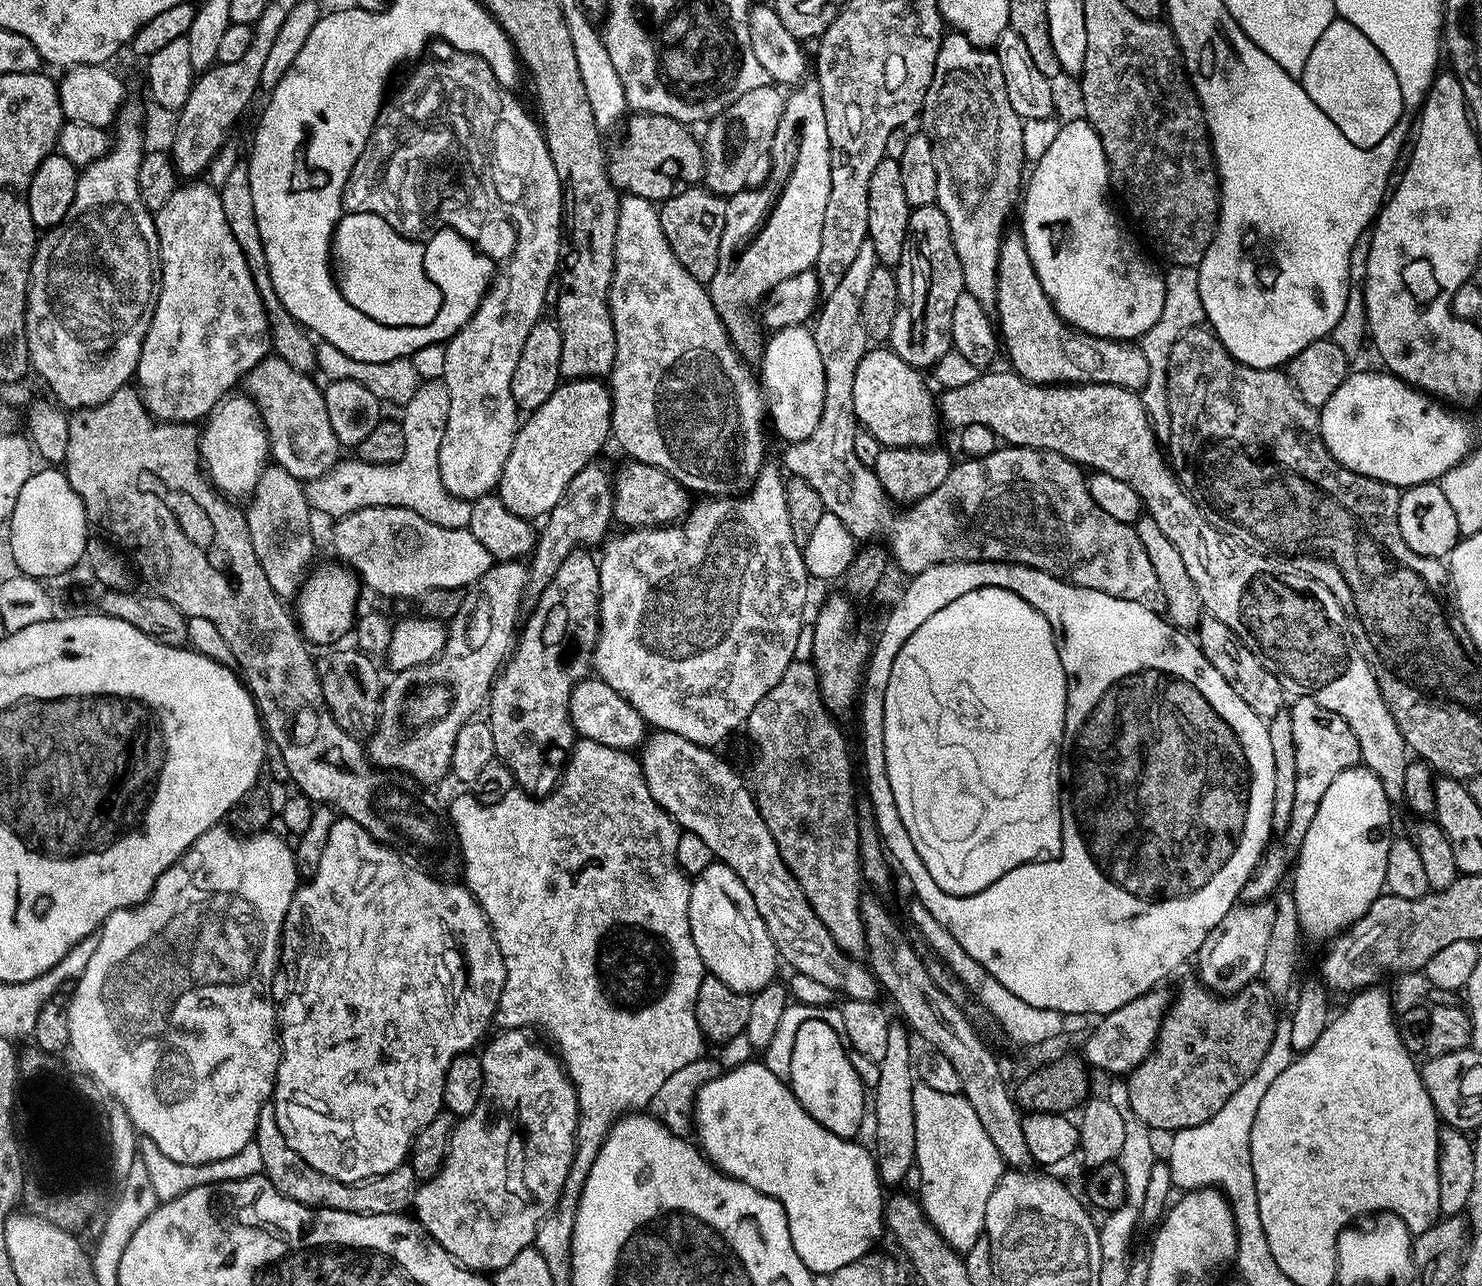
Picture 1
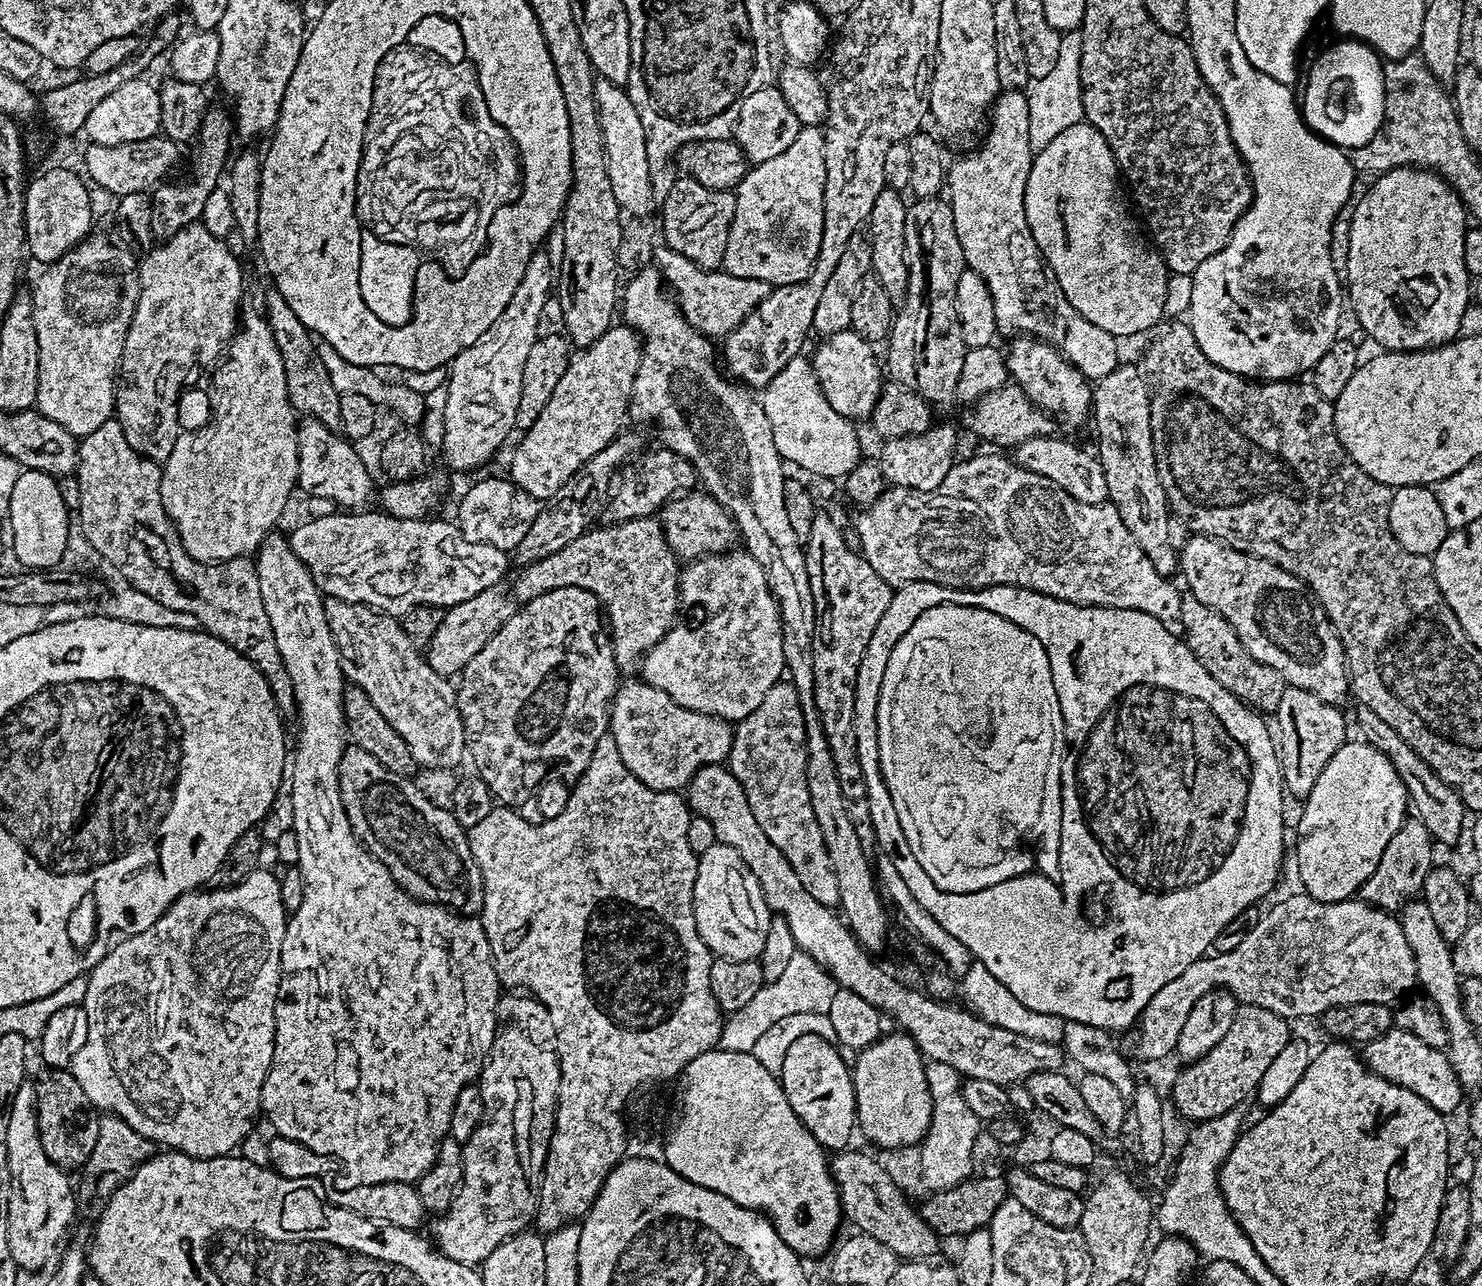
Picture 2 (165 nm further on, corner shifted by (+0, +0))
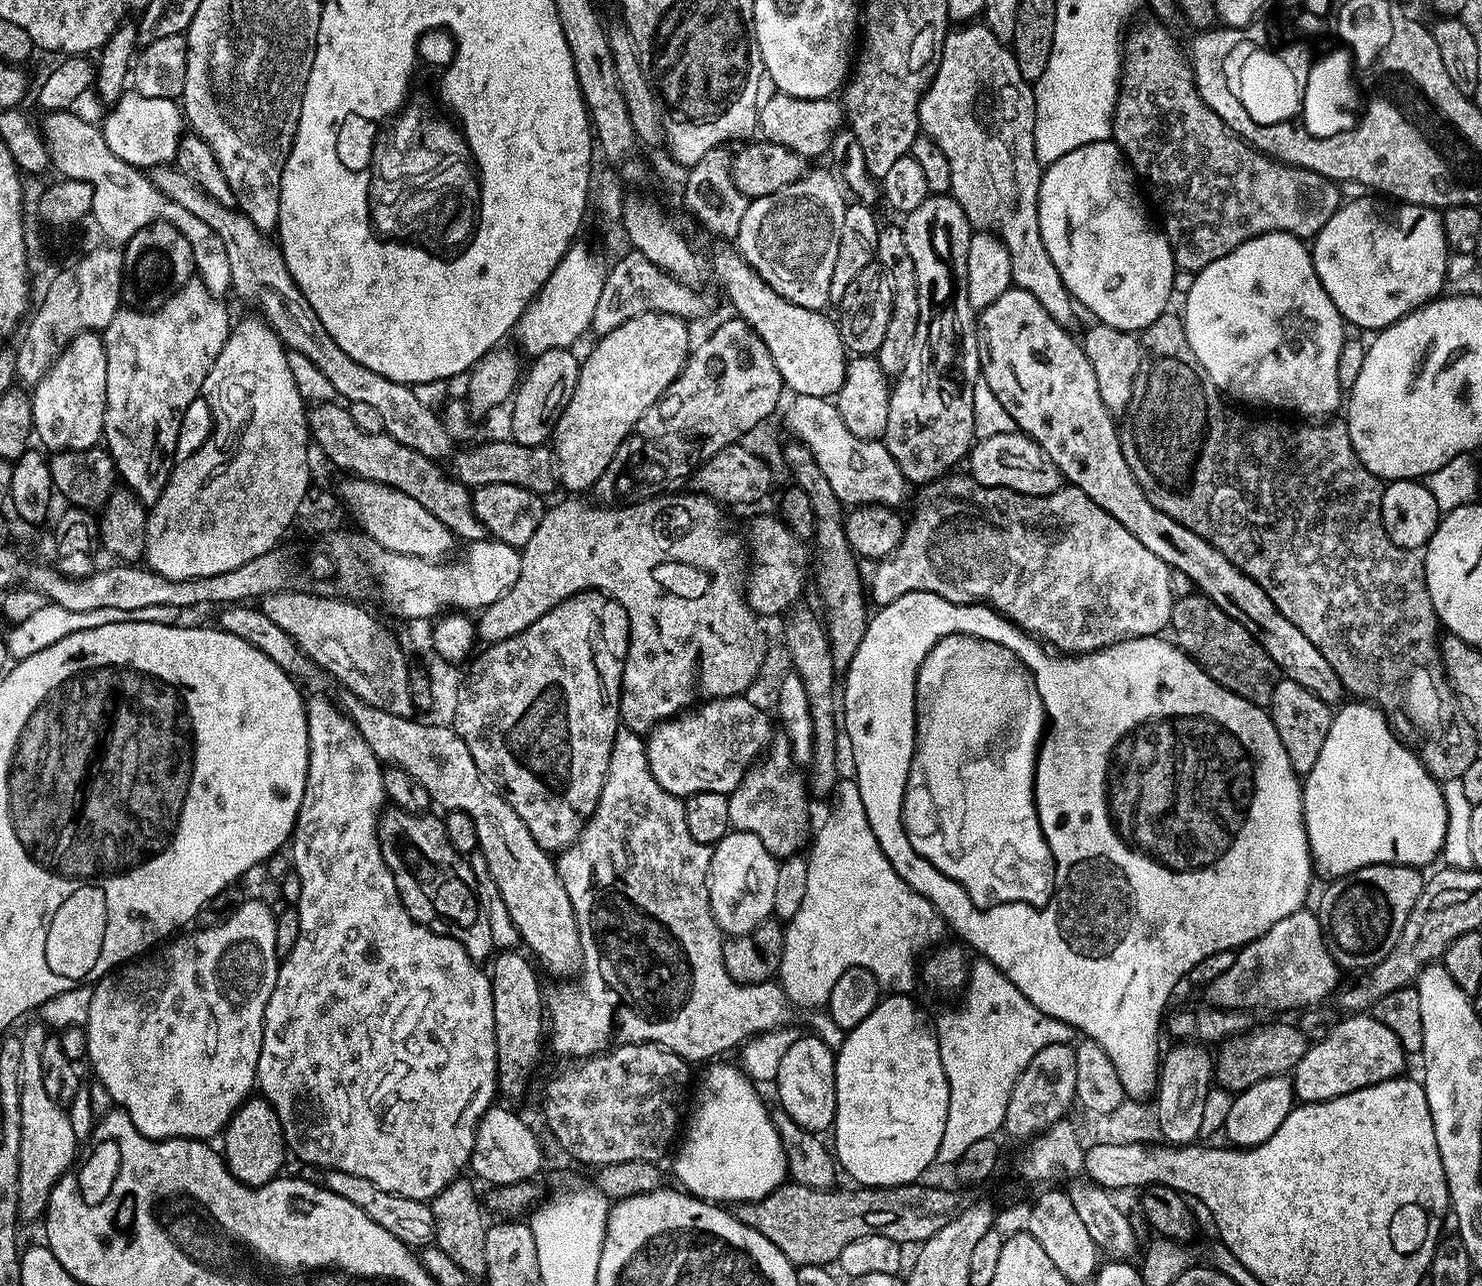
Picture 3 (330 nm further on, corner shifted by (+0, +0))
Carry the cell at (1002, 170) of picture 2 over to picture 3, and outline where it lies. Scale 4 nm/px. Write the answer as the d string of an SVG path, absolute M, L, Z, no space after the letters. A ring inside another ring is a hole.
M968 22L963 26L953 27L948 35L945 36L943 45L938 53L936 73L933 74L932 81L929 82L924 90L924 95L920 98L920 126L923 135L929 136L931 140L938 142L938 146L942 146L942 154L946 154L946 158L950 162L950 182L952 183L950 195L958 202L958 206L962 206L962 210L969 222L972 223L973 229L991 232L999 236L1000 241L1006 246L1006 250L1010 254L1010 270L1012 271L1013 285L1026 290L1030 294L1034 294L1034 298L1038 298L1038 302L1042 302L1042 306L1050 314L1050 318L1054 318L1054 322L1068 326L1071 325L1074 300L1069 295L1067 286L1063 284L1058 268L1051 261L1046 246L1043 245L1042 234L1039 232L1039 186L1042 166L1034 154L1035 117L1036 94L1033 85L1022 78L1022 70L1018 70L1016 55L1012 53L1011 47L1005 41L998 39L988 29L988 25L983 22Z

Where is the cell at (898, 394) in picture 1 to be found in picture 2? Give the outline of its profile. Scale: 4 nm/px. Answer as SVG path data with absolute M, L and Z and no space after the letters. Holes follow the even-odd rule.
M851 330L839 332L819 342L821 344L817 346L816 353L811 353L810 359L826 402L830 402L830 406L848 420L867 421L886 383L885 377L880 377L882 360L876 357L877 349Z

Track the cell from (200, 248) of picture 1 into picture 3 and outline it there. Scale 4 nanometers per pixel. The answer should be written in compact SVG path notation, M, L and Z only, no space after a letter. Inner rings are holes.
M193 278L186 281L161 308L141 310L131 306L121 307L120 310L114 314L114 318L111 318L110 324L102 331L104 349L106 350L106 410L104 412L102 444L116 464L116 470L123 487L131 491L144 506L151 506L158 502L158 498L167 484L167 480L171 478L172 469L177 463L175 458L175 443L178 439L178 428L176 426L138 426L138 360L204 360L204 372L208 376L214 366L214 362L218 358L218 354L222 354L222 346L226 342L230 331L230 323L228 324L228 308L224 303L225 301L221 299L221 297L210 294L210 290L206 290L206 286L199 278Z

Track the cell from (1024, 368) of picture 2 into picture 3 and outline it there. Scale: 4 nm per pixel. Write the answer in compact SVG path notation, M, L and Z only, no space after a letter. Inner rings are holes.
M1015 286L986 306L978 316L980 371L990 390L994 390L994 398L1006 406L1017 429L1050 454L1050 462L1058 466L1071 487L1082 490L1106 514L1118 518L1150 554L1158 554L1169 568L1193 580L1200 587L1199 595L1208 597L1230 618L1246 626L1262 650L1270 654L1283 679L1298 682L1331 708L1339 705L1346 693L1338 674L1318 654L1318 646L1270 602L1266 590L1239 572L1226 554L1198 538L1194 530L1174 522L1170 514L1162 514L1146 498L1122 454L1117 421L1098 394L1098 382L1081 341L1068 331L1050 318L1034 294Z

